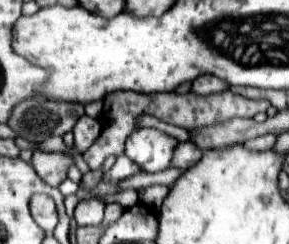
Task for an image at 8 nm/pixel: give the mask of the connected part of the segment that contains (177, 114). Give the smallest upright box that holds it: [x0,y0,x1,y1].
[83,92,271,170]

